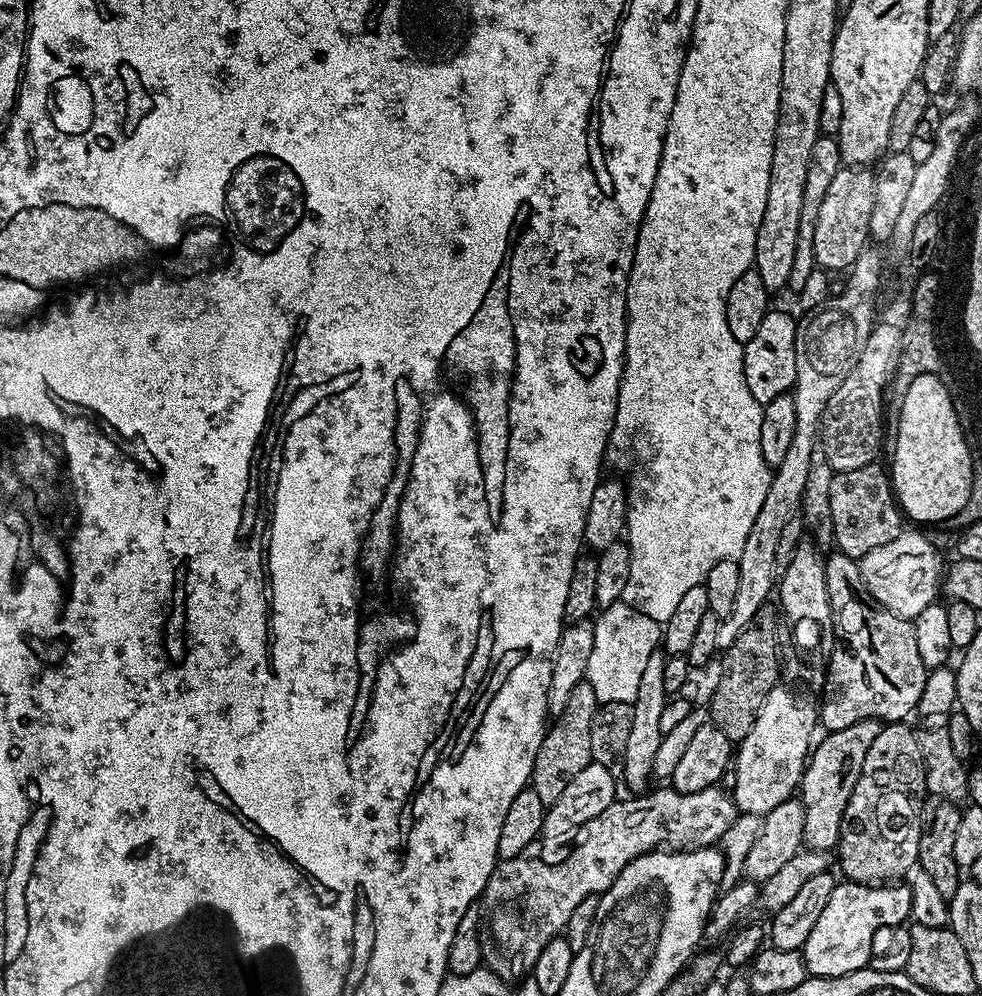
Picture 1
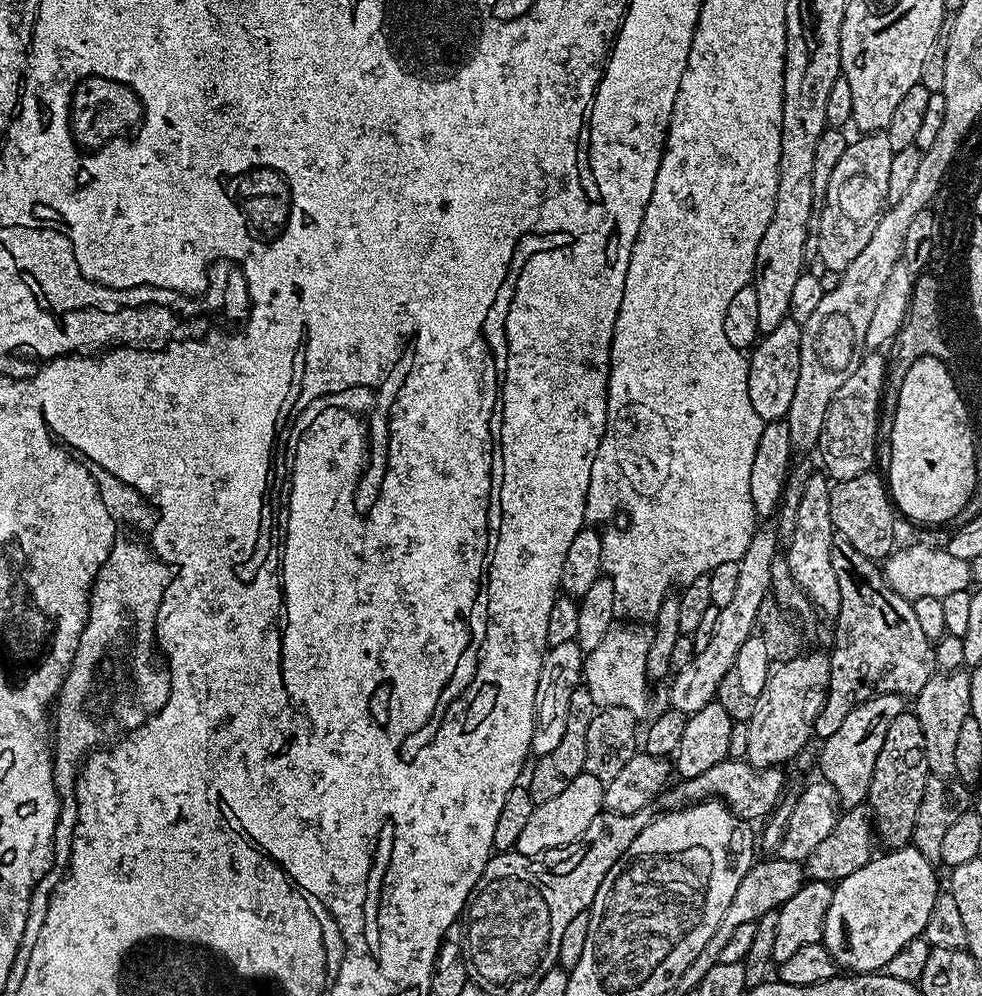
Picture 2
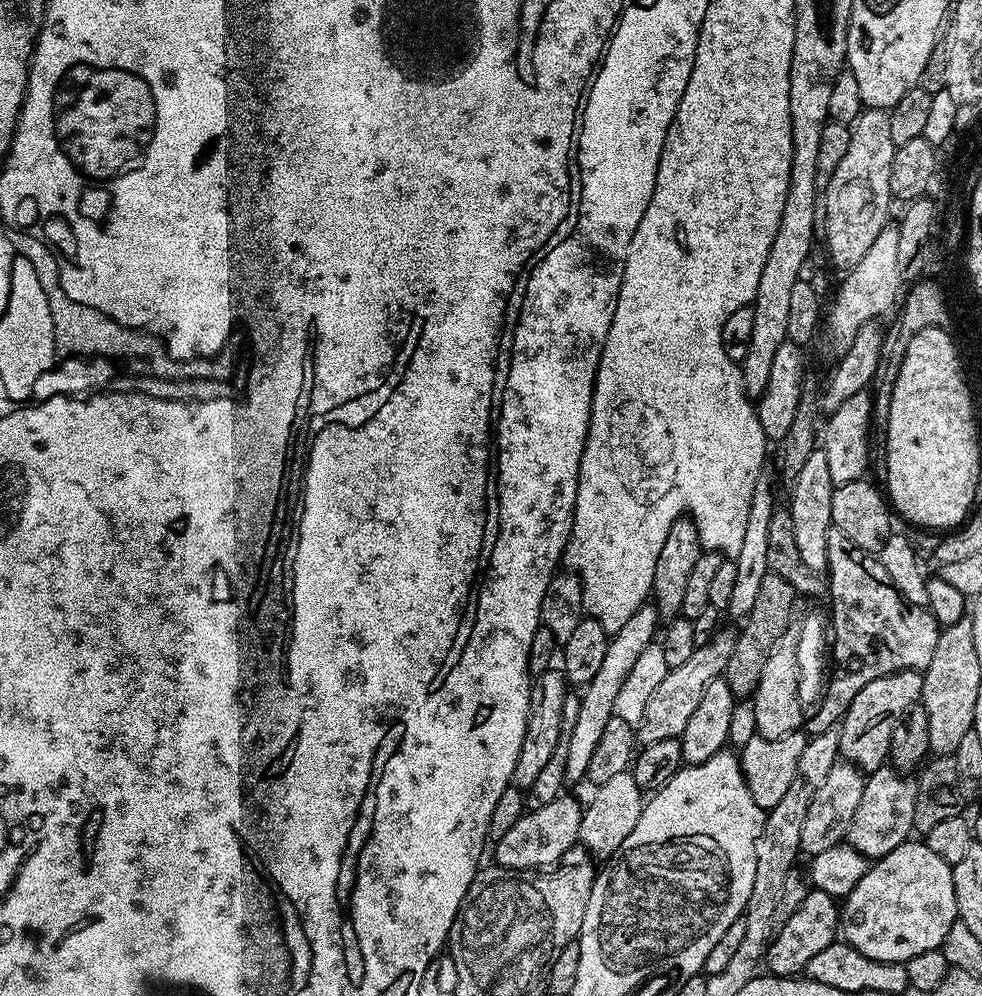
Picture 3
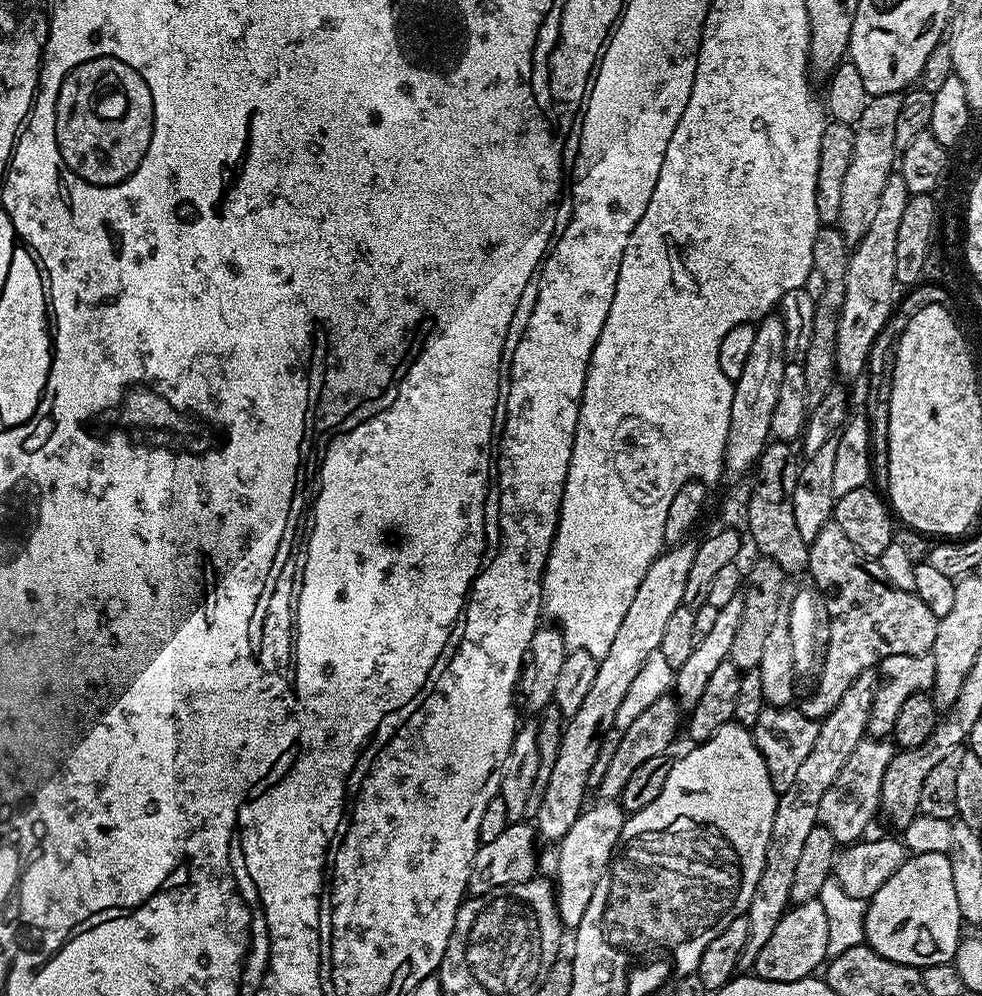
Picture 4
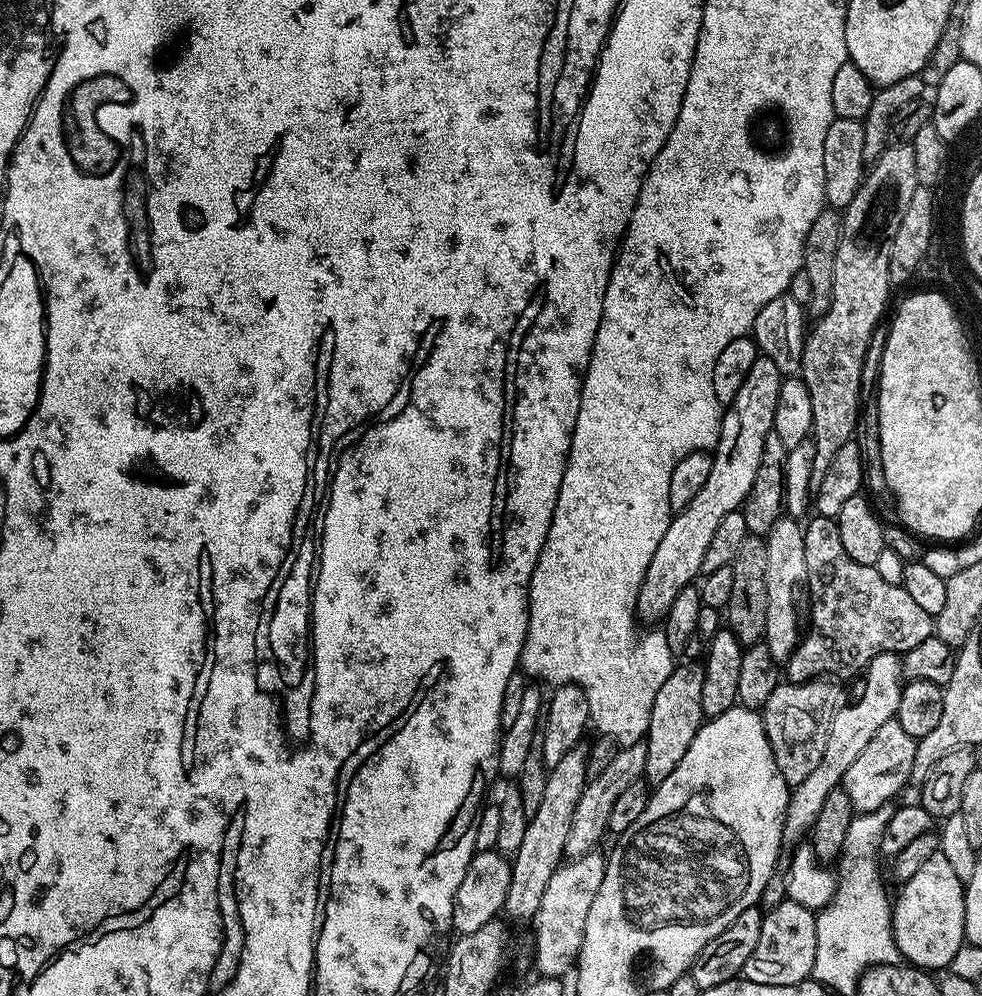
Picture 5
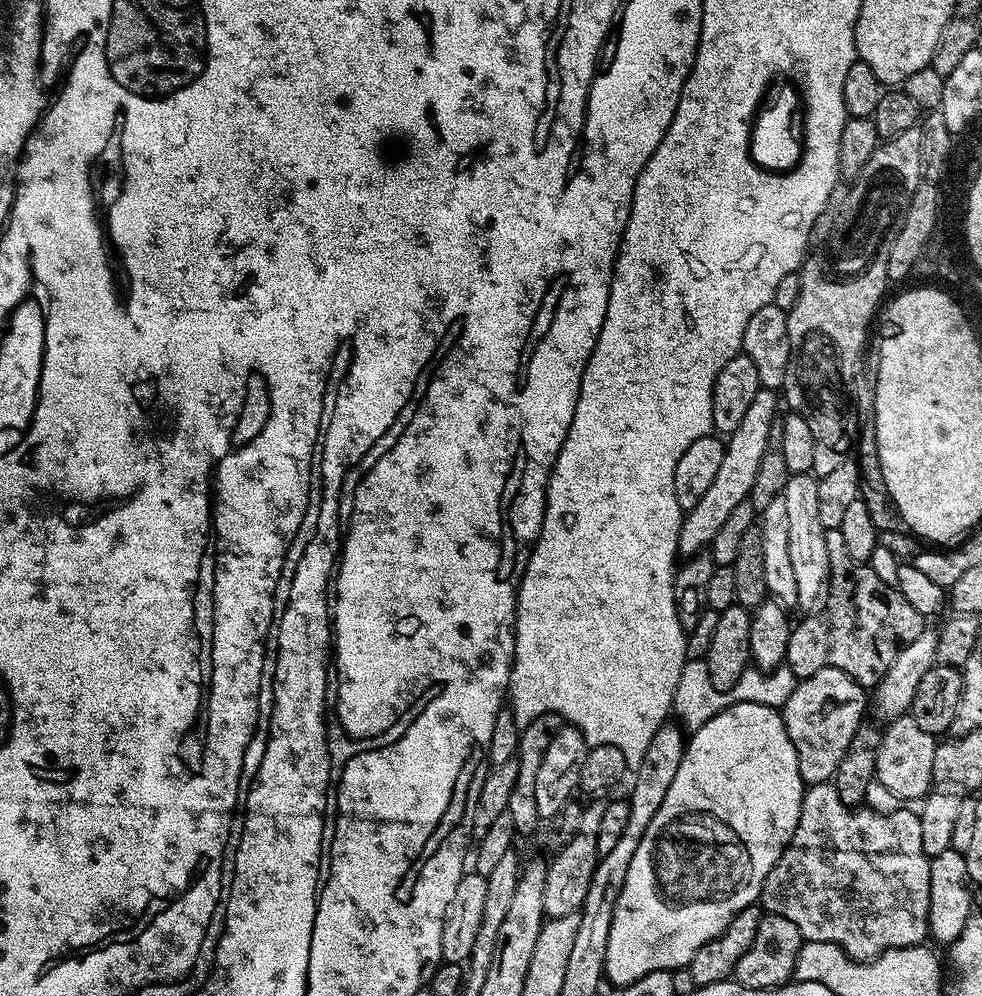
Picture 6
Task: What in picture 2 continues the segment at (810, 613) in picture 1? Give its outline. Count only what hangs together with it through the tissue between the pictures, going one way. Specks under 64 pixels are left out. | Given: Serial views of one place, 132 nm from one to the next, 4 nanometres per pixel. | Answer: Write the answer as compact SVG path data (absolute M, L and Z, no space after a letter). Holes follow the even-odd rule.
M813 471L809 481L806 482L802 502L799 503L794 536L786 547L790 574L794 574L794 582L802 586L817 613L824 618L837 616L842 602L842 593L838 591L838 578L834 574L834 565L830 563L830 546L834 539L830 522L831 489L829 477L823 471Z

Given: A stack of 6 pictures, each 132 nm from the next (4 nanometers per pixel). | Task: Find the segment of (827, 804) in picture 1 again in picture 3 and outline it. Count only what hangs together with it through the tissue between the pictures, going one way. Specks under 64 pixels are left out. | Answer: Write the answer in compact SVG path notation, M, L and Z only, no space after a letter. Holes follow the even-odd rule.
M911 668L882 678L874 678L854 694L848 712L840 721L840 754L849 764L855 764L867 774L889 763L890 738L894 738L894 726L919 701L924 685L923 671Z

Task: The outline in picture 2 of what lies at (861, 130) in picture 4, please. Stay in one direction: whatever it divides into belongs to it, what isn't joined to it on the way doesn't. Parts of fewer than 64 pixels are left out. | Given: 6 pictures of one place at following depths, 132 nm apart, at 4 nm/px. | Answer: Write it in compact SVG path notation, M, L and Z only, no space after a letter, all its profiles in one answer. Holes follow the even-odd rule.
M887 131L869 132L860 134L849 143L846 154L834 166L834 174L830 174L830 182L826 186L824 195L824 209L818 222L818 260L824 263L833 274L839 274L858 258L858 253L868 245L870 238L874 235L874 229L878 222L884 217L884 209L888 204L888 190L890 188L890 158L892 147Z

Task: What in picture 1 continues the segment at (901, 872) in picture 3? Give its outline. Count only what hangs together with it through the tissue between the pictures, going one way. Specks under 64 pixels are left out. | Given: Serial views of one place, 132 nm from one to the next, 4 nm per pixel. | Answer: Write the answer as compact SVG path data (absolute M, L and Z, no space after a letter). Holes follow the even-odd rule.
M837 883L830 894L830 902L818 917L810 938L806 938L802 955L808 967L809 977L845 976L868 967L870 942L874 942L874 930L882 926L904 924L912 915L912 891L907 883L895 886L878 884Z

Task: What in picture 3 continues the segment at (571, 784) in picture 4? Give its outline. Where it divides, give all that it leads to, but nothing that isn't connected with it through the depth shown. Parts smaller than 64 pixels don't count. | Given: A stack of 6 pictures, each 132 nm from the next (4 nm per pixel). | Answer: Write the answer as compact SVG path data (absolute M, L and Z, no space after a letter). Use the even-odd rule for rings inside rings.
M645 602L635 614L627 621L622 630L618 630L609 639L606 658L602 658L602 667L598 674L588 684L583 685L579 693L580 705L578 706L578 719L574 722L574 730L570 733L570 746L566 746L566 781L583 781L587 774L587 767L594 750L601 741L605 732L606 722L610 721L616 711L618 702L618 690L626 682L630 670L634 670L634 662L642 658L642 650L646 650L654 643L658 636L658 629L662 621L656 613L656 606L651 602ZM657 627L657 630L656 630Z

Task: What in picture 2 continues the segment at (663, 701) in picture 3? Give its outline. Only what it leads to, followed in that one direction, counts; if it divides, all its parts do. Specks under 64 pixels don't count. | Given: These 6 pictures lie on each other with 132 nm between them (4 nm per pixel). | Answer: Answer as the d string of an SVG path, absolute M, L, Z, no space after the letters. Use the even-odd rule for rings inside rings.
M757 527L750 538L750 546L746 546L746 554L742 554L738 562L738 586L730 598L730 603L719 608L718 622L714 622L714 634L710 634L710 643L707 644L706 650L697 652L690 666L682 666L671 677L672 689L668 692L667 702L671 707L677 708L679 712L691 714L716 700L716 691L722 678L726 678L726 674L736 664L737 656L741 655L743 648L740 647L754 636L758 606L762 606L762 602L769 599L772 591L770 566L774 566L777 554L775 527Z

